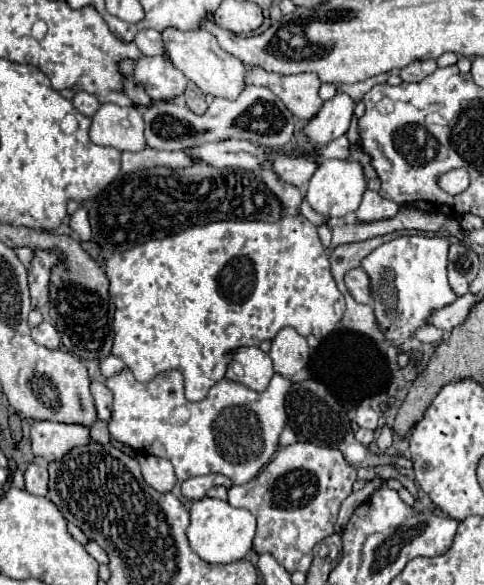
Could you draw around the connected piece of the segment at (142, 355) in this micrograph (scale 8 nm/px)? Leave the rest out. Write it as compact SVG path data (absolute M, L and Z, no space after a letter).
M283 215L275 223L267 221L215 221L207 223L203 227L189 227L183 233L159 239L159 241L147 241L143 245L137 245L125 253L113 253L107 263L105 263L105 275L109 279L109 295L111 301L115 303L115 317L113 317L113 331L115 331L115 341L113 341L113 355L123 359L125 365L133 371L135 379L145 383L155 379L157 375L165 371L181 371L183 383L185 383L185 397L189 401L201 401L207 397L209 389L225 377L227 365L231 363L231 357L237 349L241 347L259 347L263 341L273 341L273 337L283 329L283 327L293 327L299 335L309 337L311 333L317 337L327 337L337 323L343 317L345 311L345 299L339 293L331 271L329 271L329 253L321 245L321 239L317 235L317 227L311 225L303 215Z

